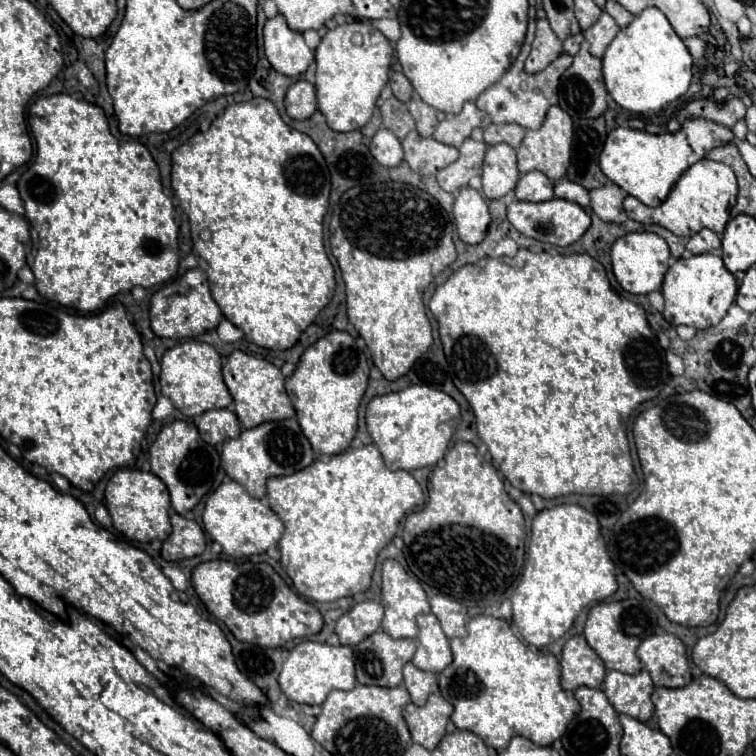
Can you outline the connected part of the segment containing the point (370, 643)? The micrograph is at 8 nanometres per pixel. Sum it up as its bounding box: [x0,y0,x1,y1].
[354,630,414,686]

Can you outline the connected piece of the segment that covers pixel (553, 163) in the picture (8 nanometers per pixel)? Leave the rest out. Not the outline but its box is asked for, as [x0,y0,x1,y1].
[516,106,572,182]

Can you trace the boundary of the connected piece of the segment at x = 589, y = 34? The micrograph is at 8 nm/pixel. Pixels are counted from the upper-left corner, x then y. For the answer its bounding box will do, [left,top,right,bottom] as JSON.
[584,12,620,58]

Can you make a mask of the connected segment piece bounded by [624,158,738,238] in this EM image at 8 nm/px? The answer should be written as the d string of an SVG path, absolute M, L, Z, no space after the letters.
M702 158L700 162L696 162L682 174L682 178L674 184L672 192L660 206L650 208L650 206L644 206L640 200L634 200L634 196L626 196L624 210L636 222L658 224L682 238L688 238L700 232L702 228L722 234L730 220L730 210L736 204L736 196L738 196L738 184L736 184L736 176L730 170L730 166Z

